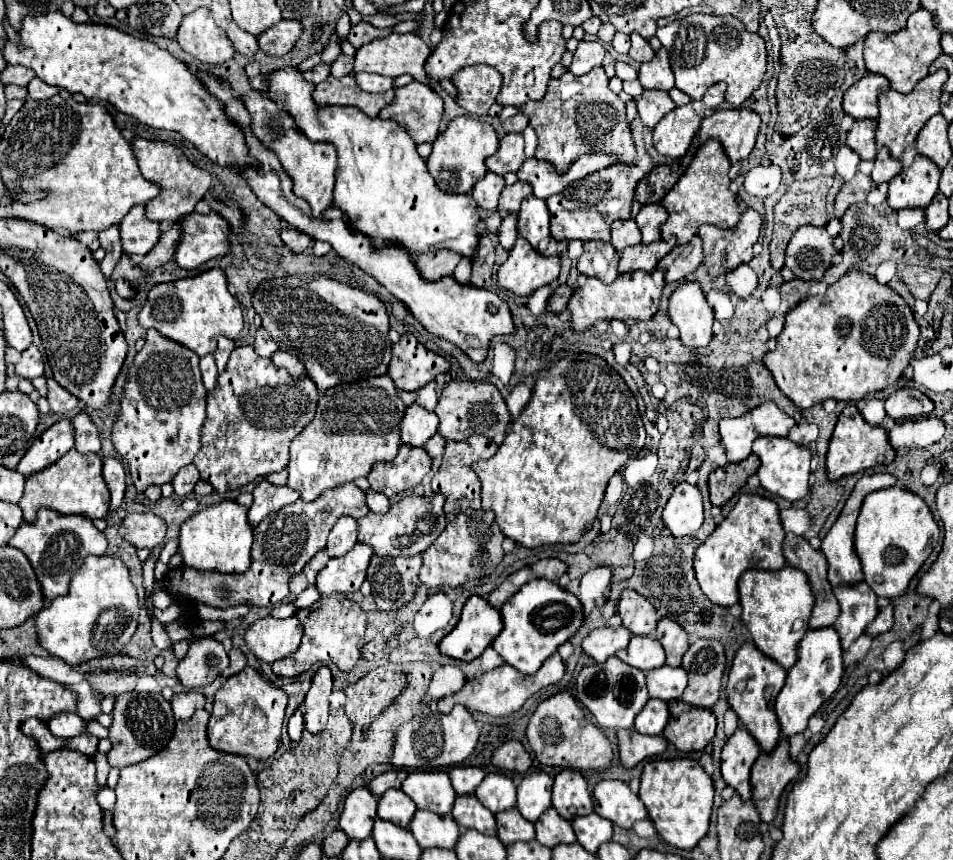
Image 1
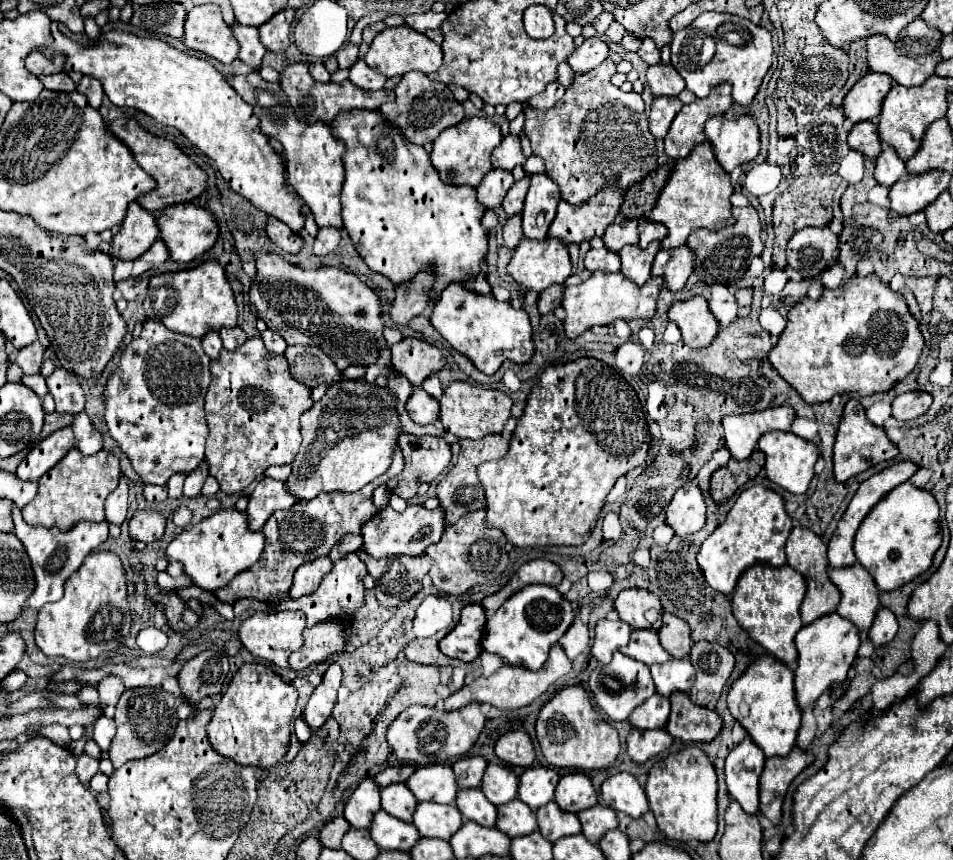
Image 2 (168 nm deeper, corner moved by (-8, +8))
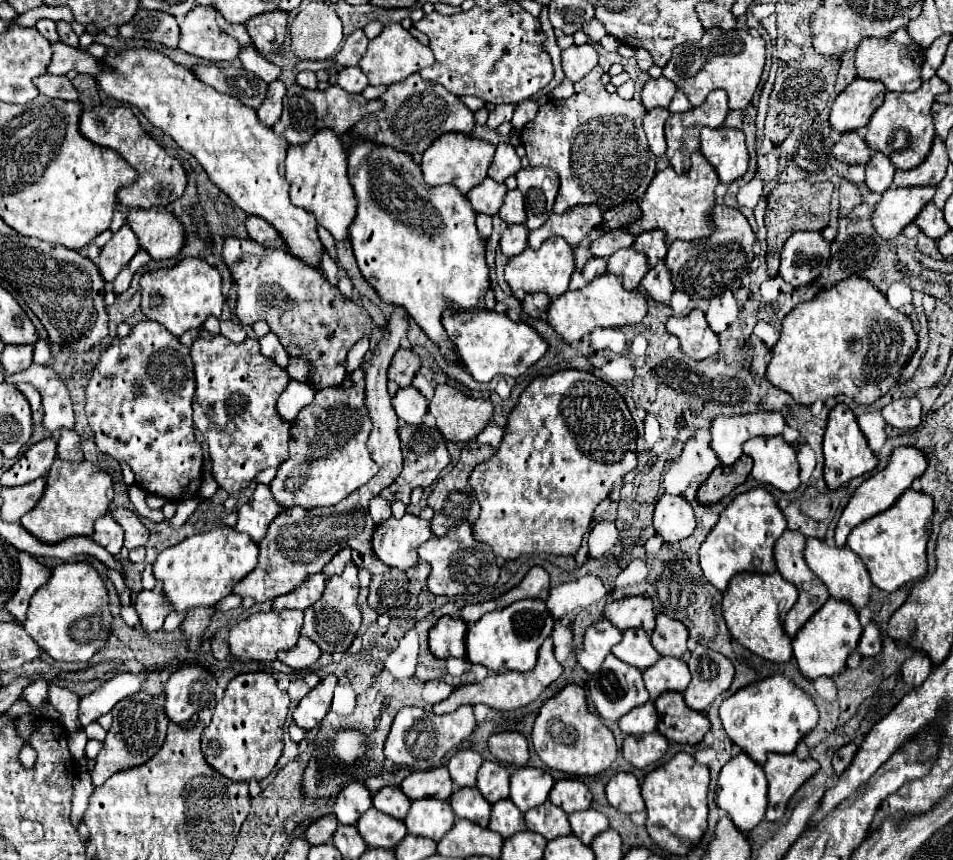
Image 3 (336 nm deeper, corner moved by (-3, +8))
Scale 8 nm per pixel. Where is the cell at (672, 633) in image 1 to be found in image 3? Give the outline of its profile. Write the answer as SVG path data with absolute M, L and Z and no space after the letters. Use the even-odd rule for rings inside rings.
M657 615L657 627L651 633L651 643L663 657L681 657L687 651L687 627L681 621Z

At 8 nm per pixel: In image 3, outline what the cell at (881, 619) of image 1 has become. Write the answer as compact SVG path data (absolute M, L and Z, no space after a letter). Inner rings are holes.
M873 621L863 629L863 635L859 639L857 651L863 657L871 657L871 655L877 655L881 651L881 631Z

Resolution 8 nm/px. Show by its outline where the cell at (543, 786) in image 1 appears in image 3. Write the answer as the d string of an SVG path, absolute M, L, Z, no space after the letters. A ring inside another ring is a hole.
M519 767L511 775L511 801L525 813L547 801L553 777L537 767Z

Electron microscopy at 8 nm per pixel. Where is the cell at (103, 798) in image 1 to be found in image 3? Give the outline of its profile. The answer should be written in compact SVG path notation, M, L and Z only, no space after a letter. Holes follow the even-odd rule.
M83 773L83 775L75 777L75 795L73 795L73 813L71 813L73 815L71 821L75 823L75 827L79 827L79 823L83 819L83 813L87 811L91 791L94 791L94 789L95 785L93 785L89 773Z

